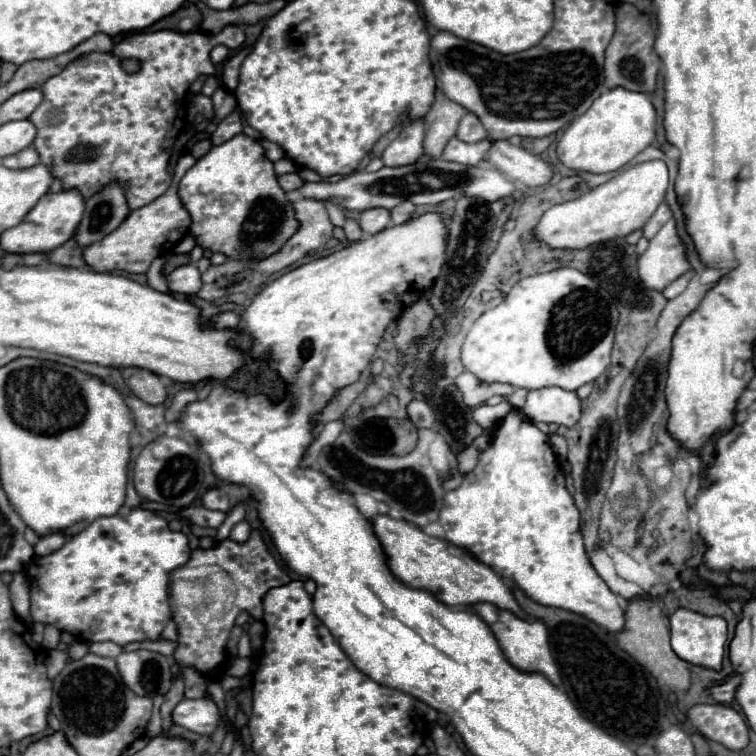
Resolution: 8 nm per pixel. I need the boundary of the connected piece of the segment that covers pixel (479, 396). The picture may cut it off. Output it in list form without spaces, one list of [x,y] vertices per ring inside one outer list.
[[[463,372],[463,374],[457,376],[453,382],[455,382],[457,388],[463,392],[465,404],[471,406],[471,408],[487,402],[487,400],[489,400],[491,396],[495,396],[495,394],[499,394],[499,396],[503,396],[503,398],[507,398],[507,396],[513,394],[511,384],[499,384],[499,382],[487,384],[487,382],[481,382],[481,380],[479,380],[475,374],[471,374],[471,372]]]

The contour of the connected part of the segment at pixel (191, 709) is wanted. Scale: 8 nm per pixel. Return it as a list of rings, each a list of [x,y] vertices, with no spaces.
[[[181,700],[171,712],[173,724],[197,734],[213,734],[219,722],[219,710],[213,700]]]

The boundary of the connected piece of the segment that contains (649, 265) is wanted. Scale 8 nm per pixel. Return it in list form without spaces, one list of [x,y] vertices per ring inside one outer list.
[[[669,220],[649,240],[649,248],[639,256],[639,280],[643,280],[645,288],[661,292],[687,270],[689,264],[675,230],[675,220]]]

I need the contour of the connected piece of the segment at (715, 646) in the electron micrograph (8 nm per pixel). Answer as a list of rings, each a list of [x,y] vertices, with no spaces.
[[[679,608],[671,616],[671,646],[679,658],[691,664],[701,664],[719,670],[725,652],[725,642],[727,642],[727,624],[719,616],[703,616],[699,612],[685,610],[685,608]]]

